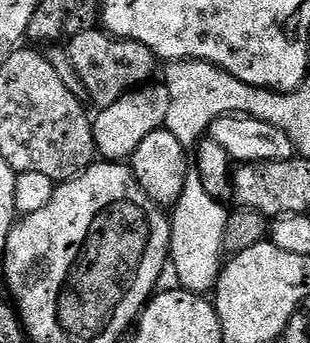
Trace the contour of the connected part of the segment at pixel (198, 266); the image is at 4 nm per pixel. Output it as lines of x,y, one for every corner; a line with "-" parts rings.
187,170
184,181
184,193
180,193
178,202
172,208
170,215
170,258
172,271
178,274
177,286
184,291
195,293
213,292
218,276
224,266
224,244
226,242
226,216
227,208
222,208
223,204
219,200
212,198
208,193
204,193
204,185
200,185
200,177
197,170

